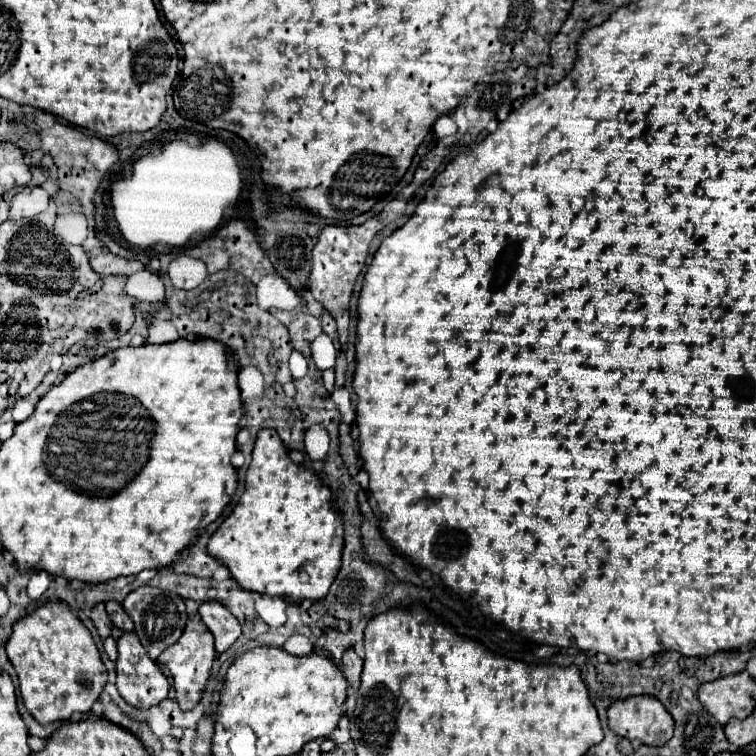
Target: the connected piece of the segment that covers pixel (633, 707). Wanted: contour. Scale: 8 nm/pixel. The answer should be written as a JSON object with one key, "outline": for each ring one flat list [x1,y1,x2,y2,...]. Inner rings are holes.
{"outline":[[637,695,629,699,619,699,607,709,609,729,619,737,627,737,629,741,639,739,643,745,665,745,673,735,673,717,663,707,663,703,653,695]]}

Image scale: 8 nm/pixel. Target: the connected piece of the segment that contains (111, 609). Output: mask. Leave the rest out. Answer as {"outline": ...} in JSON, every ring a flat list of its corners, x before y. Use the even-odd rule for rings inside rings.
{"outline":[[111,599,111,601,105,603,105,607,107,607,107,613,109,613,111,621,113,621,121,631,133,631,133,621,131,621,131,617,125,613,125,609,123,609,121,603,117,603,117,601]]}

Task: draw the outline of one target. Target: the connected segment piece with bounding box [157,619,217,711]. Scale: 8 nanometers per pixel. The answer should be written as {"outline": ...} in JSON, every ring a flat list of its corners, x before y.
{"outline":[[191,619,191,621,187,621,181,641,177,641,177,645,171,645,169,649,165,649,165,653,161,653,161,657,157,659,157,663,171,673,173,687,177,691,175,699,183,711,191,711,201,701,215,657,217,657,217,651,213,645,213,635,209,633,209,629,205,629,205,625,201,621]]}

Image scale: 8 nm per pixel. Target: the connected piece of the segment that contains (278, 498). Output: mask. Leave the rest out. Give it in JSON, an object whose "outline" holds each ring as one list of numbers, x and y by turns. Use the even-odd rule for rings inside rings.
{"outline":[[261,429,253,447,253,459,245,477,245,493,231,511,231,515,211,535,207,551,229,567,231,577,249,591,263,595,287,597,293,601,325,597,333,579,341,569,341,555,345,547,345,529,341,515,333,509,331,489,323,485,315,471,293,463,289,451,275,429]]}

